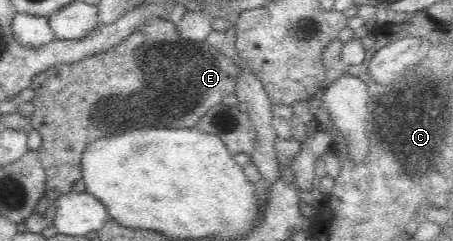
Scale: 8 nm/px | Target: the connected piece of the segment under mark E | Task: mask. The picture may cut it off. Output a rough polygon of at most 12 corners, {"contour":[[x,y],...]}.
{"contour":[[153,18],[51,66],[30,127],[44,197],[127,129],[196,125],[240,64]]}

